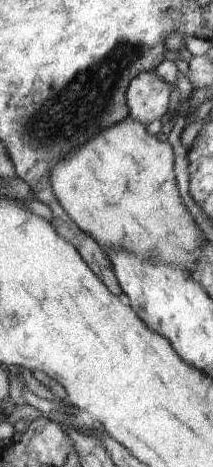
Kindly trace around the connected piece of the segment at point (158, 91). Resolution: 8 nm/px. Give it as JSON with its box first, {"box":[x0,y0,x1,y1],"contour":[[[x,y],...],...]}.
{"box":[126,72,174,125],"contour":[[[154,72],[138,73],[126,94],[130,118],[145,125],[162,120],[164,114],[172,109],[174,95],[174,85],[168,84]]]}

